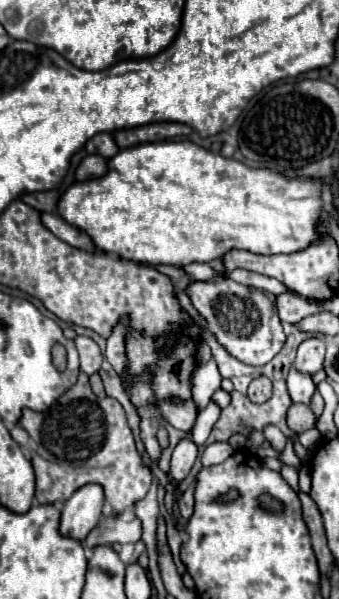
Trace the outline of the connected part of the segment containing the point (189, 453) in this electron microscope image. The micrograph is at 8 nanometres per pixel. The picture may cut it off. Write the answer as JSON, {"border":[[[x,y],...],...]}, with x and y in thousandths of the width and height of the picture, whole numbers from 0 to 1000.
{"border":[[[537,735],[519,748],[513,748],[513,758],[507,758],[507,771],[501,771],[501,795],[513,798],[519,808],[531,808],[560,781],[572,778],[572,768],[578,768],[584,755],[578,755],[578,741],[560,738],[560,735]]]}

